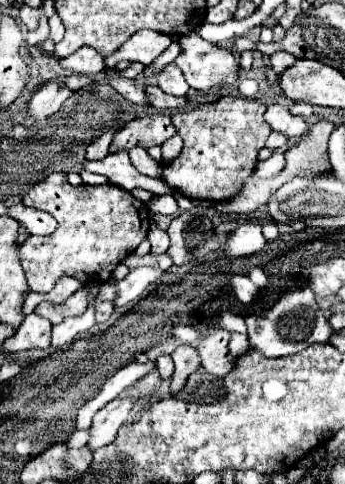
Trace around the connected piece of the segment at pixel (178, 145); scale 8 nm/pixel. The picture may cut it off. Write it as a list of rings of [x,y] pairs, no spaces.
[[[179,135],[167,139],[163,145],[163,163],[171,163],[171,159],[175,159],[175,155],[179,155],[179,151],[183,149],[183,139]]]

